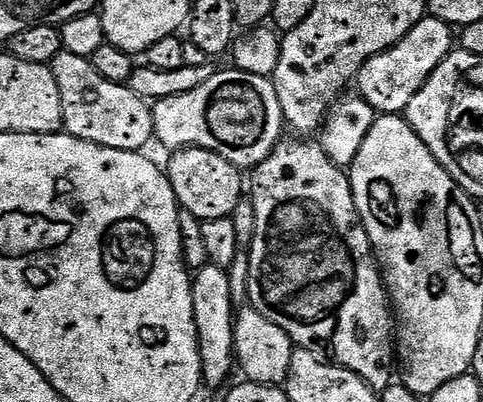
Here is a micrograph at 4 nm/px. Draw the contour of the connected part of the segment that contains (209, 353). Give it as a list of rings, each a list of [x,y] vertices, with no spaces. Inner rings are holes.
[[[206,263],[192,277],[194,322],[198,324],[198,351],[202,355],[202,380],[207,386],[224,384],[230,377],[230,368],[233,370],[236,365],[234,356],[236,305],[230,302],[230,277],[226,273],[229,272],[223,266]]]

